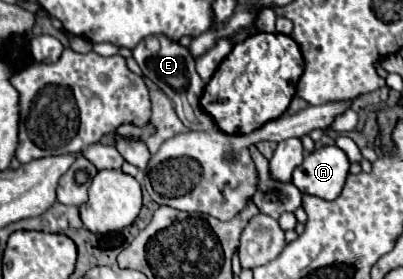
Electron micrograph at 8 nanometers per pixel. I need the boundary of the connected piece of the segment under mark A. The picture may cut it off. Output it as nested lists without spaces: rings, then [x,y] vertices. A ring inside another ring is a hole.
[[[323,146],[305,156],[303,164],[293,172],[293,184],[303,194],[335,200],[349,174],[349,158],[337,146]]]

